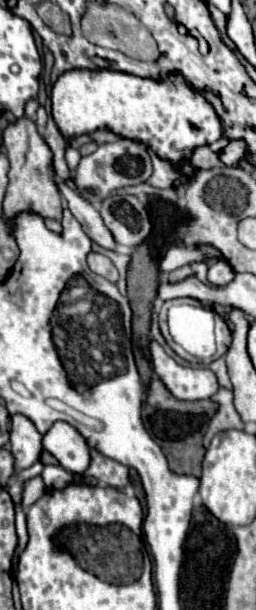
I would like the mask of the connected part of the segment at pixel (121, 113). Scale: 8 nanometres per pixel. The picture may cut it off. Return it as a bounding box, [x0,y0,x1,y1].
[51,69,223,177]

